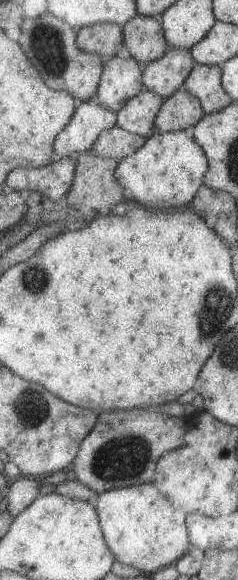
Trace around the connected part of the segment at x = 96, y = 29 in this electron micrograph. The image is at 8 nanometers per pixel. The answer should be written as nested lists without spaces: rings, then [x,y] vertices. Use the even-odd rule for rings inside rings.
[[[95,23],[76,30],[76,47],[101,58],[115,57],[123,44],[122,29],[115,23]]]

